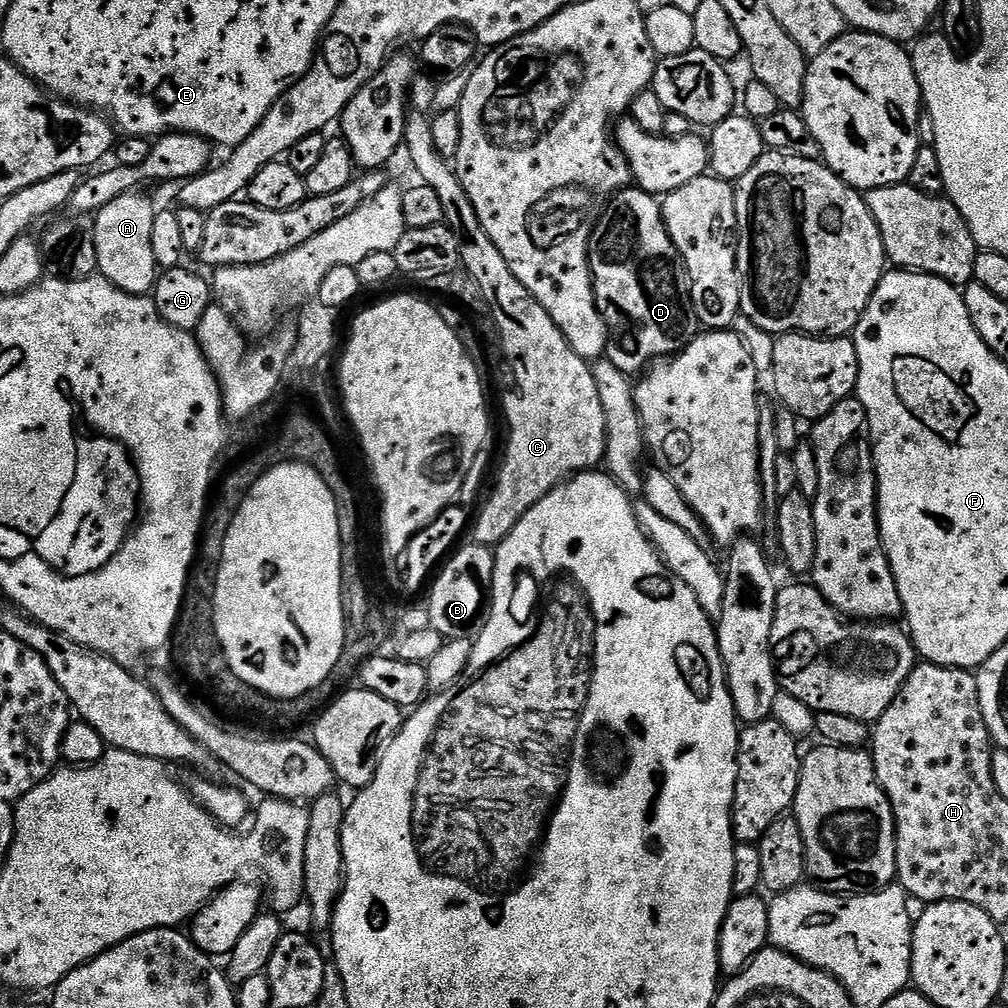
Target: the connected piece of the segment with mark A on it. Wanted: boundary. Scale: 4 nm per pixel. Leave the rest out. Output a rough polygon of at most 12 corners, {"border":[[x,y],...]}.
{"border":[[139,191],[91,225],[96,267],[118,290],[156,285],[154,218]]}

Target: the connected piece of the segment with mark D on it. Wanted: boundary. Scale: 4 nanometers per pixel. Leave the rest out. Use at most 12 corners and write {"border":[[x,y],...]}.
{"border":[[639,186],[590,234],[606,358],[643,373],[700,335],[661,201]]}

